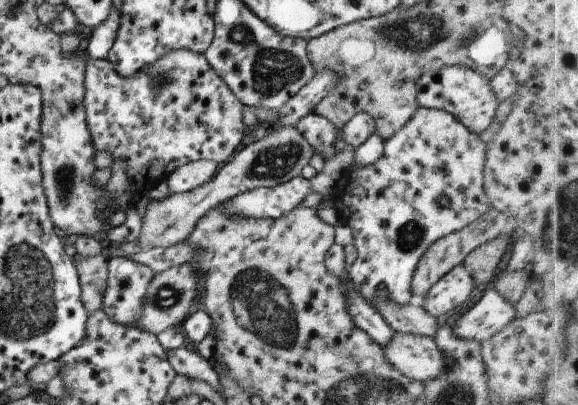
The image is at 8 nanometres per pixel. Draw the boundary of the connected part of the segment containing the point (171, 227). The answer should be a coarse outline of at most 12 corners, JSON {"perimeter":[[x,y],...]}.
{"perimeter":[[274,127],[236,150],[213,180],[149,197],[143,250],[184,242],[205,212],[301,175],[313,148]]}

